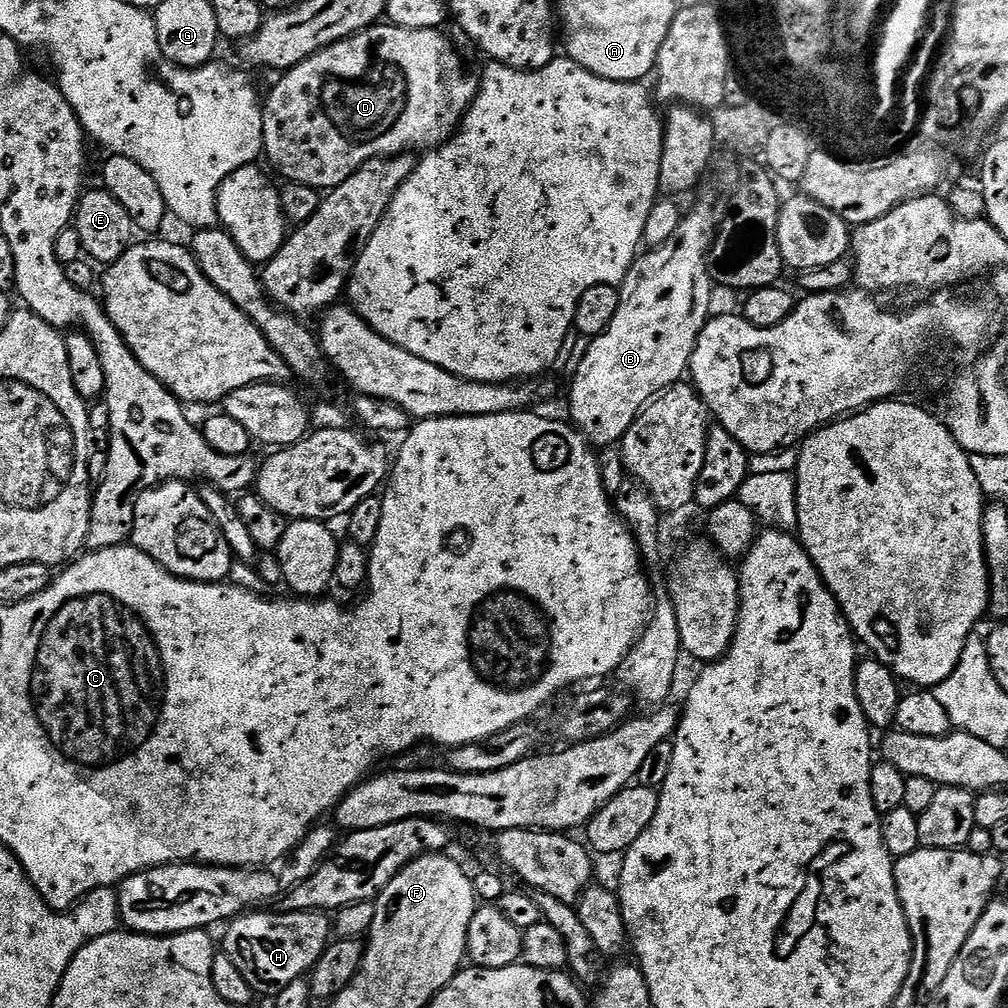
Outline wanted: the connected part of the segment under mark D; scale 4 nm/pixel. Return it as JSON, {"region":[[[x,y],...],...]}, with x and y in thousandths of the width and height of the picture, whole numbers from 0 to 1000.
{"region":[[[374,22],[285,68],[260,103],[264,159],[266,155],[283,180],[328,188],[369,159],[395,155],[409,147],[429,149],[447,139],[476,90],[476,79],[460,68],[455,54],[438,33],[431,28],[403,30]]]}

